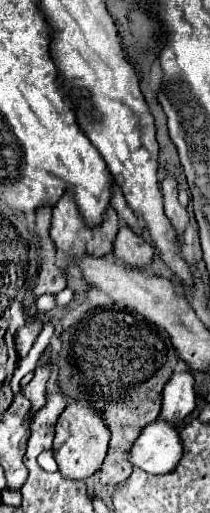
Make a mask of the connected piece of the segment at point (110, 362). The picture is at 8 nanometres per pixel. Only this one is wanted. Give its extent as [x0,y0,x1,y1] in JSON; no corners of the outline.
[50,303,178,485]

